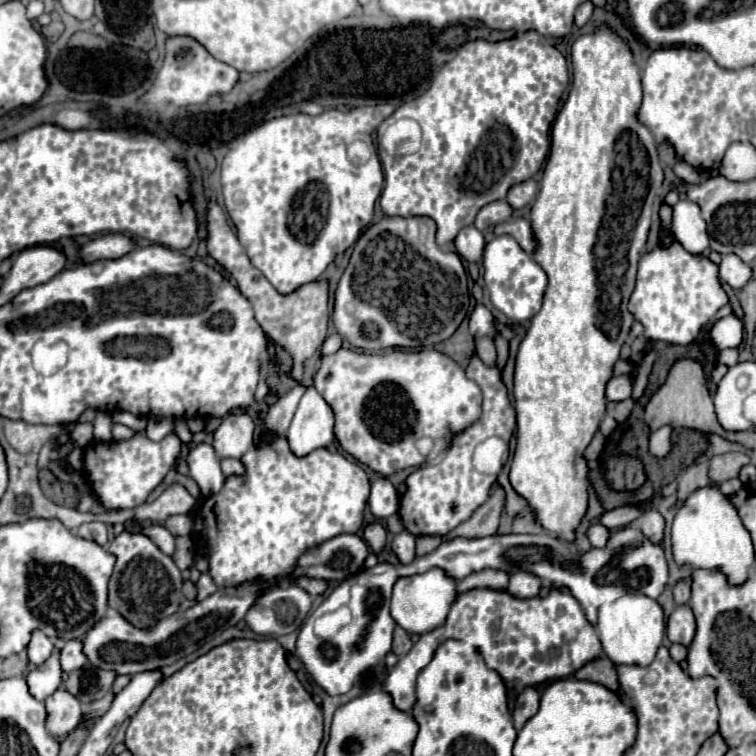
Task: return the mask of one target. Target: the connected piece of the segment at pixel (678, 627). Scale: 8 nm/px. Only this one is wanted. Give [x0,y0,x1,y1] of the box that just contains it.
[666,605,696,647]

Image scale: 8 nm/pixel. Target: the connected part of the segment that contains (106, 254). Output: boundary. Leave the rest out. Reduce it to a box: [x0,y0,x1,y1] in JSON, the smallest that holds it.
[80,233,136,263]

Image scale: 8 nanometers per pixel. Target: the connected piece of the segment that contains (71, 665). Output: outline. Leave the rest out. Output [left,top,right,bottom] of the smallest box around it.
[58,639,86,673]

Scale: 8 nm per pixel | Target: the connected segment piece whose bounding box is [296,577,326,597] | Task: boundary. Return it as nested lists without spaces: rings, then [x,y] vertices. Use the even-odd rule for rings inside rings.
[[[302,577],[302,579],[298,579],[296,581],[300,587],[304,587],[310,595],[320,595],[320,593],[324,593],[324,589],[326,589],[326,581],[318,581],[318,579],[306,579],[306,577]]]

